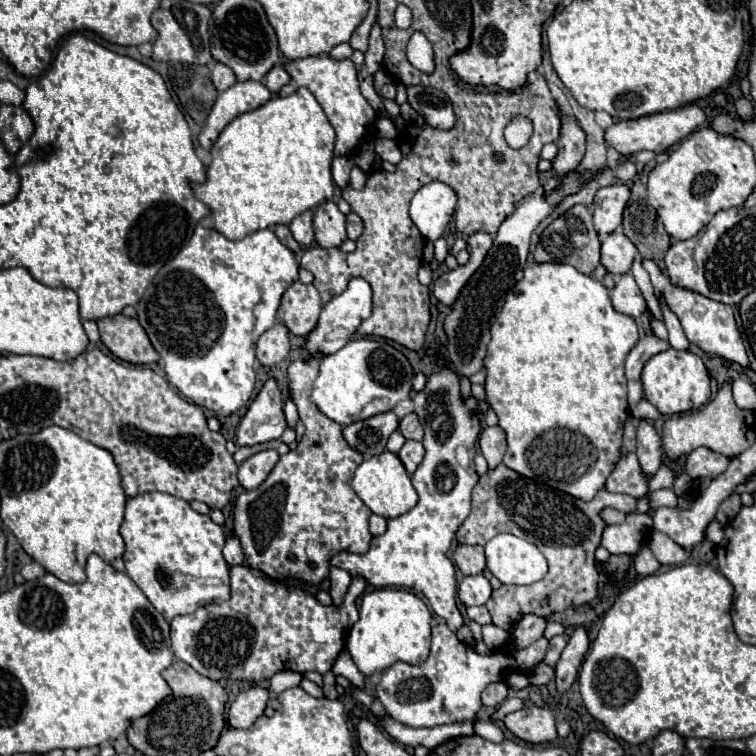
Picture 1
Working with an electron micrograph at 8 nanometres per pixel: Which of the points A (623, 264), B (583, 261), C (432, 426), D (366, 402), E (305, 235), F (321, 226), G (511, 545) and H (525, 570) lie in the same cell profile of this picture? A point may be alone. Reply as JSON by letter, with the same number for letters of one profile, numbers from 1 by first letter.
{"A":1,"B":2,"C":3,"D":4,"E":5,"F":6,"G":7,"H":7}

